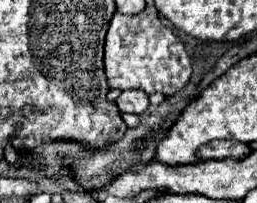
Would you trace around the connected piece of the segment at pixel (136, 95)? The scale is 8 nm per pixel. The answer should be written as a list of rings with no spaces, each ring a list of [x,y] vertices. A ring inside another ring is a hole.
[[[123,91],[115,103],[121,113],[141,115],[149,107],[149,97],[143,91]]]

